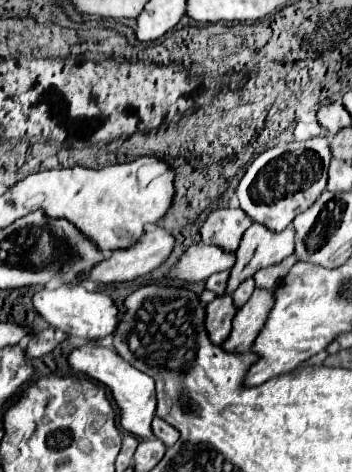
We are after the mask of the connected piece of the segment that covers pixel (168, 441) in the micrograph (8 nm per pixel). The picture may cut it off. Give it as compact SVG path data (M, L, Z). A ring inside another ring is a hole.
M155 417L153 419L153 433L157 439L161 439L167 447L171 447L177 439L179 439L179 431L175 427L171 427L169 423L165 423L163 419Z

